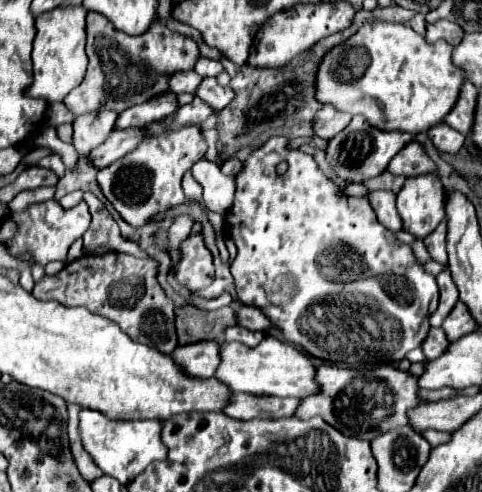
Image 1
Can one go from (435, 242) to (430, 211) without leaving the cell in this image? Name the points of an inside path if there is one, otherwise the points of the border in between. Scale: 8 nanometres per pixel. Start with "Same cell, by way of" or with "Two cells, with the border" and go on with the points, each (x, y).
Two cells, with the border (424, 240), (424, 237), (427, 237), (430, 233), (433, 233), (434, 229), (436, 229), (436, 227), (438, 227), (438, 225), (446, 217)

